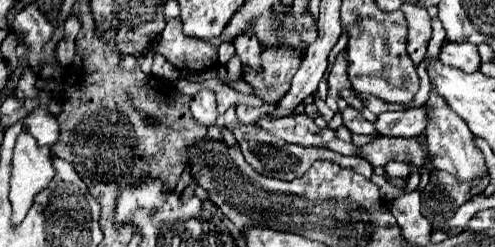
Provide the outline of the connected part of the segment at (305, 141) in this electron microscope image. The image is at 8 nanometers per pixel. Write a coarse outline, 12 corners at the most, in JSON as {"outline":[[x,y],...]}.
{"outline":[[301,113],[263,115],[259,129],[303,147],[325,147],[337,139],[331,127],[317,127]]}

